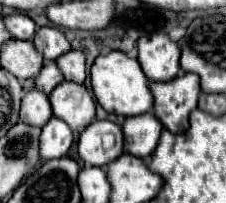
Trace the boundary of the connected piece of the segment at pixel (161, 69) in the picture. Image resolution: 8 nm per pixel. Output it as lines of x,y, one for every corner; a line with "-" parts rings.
155,32
151,36
139,38
137,48
139,64
149,80
163,82
173,80
177,76
181,48
165,32

